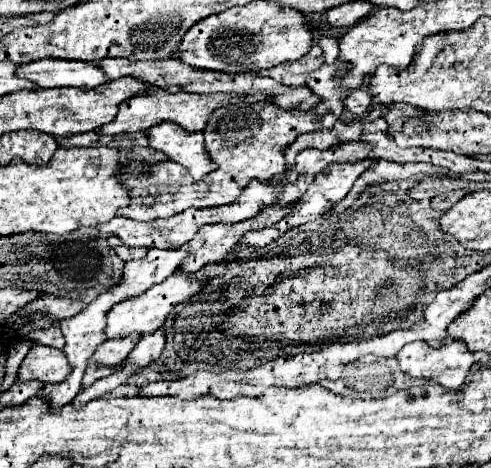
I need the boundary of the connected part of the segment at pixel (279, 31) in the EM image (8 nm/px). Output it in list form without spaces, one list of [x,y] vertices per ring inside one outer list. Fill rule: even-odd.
[[[256,1],[244,7],[232,7],[228,11],[210,15],[200,23],[196,23],[184,35],[178,59],[186,65],[200,69],[244,73],[296,61],[310,49],[312,49],[312,21],[306,21],[306,15],[280,3]]]

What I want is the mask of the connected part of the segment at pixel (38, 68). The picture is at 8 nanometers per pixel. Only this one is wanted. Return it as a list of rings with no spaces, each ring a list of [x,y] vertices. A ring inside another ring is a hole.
[[[38,59],[28,65],[20,65],[18,73],[36,83],[40,89],[48,87],[78,87],[94,89],[106,83],[104,73],[96,63],[66,61],[66,59]]]

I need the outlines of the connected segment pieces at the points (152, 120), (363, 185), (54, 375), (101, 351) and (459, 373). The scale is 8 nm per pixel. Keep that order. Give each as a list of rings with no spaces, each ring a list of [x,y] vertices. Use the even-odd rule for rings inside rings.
[[[152,87],[150,93],[142,93],[136,97],[126,99],[120,105],[120,111],[116,115],[116,119],[108,125],[104,125],[102,129],[98,129],[98,133],[102,135],[118,135],[118,133],[134,133],[134,131],[146,131],[150,127],[154,127],[156,123],[164,123],[164,121],[172,121],[178,123],[180,127],[184,127],[186,131],[202,131],[212,115],[214,109],[220,109],[228,103],[234,103],[234,95],[194,95],[194,93],[168,93],[162,91],[158,87]]]
[[[374,161],[370,169],[364,171],[364,175],[360,175],[360,179],[356,181],[356,185],[350,189],[350,193],[346,195],[346,199],[342,199],[340,203],[332,205],[330,211],[326,215],[332,215],[332,213],[342,213],[346,209],[350,209],[354,205],[354,201],[360,197],[362,191],[366,191],[368,187],[372,185],[382,185],[386,181],[404,181],[404,179],[410,179],[414,175],[430,175],[434,171],[444,171],[448,173],[446,169],[440,169],[440,167],[434,167],[434,165],[428,165],[428,163],[408,163],[408,165],[400,165],[400,163],[390,163],[390,161]]]
[[[34,345],[20,365],[18,381],[40,381],[40,383],[60,383],[70,375],[70,363],[64,351]]]
[[[124,335],[124,339],[106,339],[94,353],[94,359],[102,365],[114,367],[120,365],[128,353],[136,347],[136,343],[140,341],[140,335]]]
[[[414,341],[408,343],[400,349],[400,353],[396,355],[398,359],[398,367],[402,373],[410,375],[410,377],[418,377],[418,379],[430,379],[450,391],[460,389],[460,385],[466,381],[466,375],[470,371],[470,367],[474,365],[474,353],[466,349],[464,343],[460,341],[452,341],[442,345],[440,349],[432,349],[428,343],[424,341]]]

